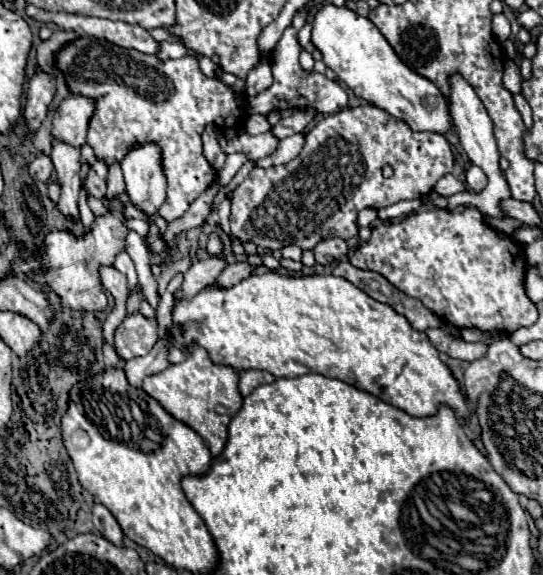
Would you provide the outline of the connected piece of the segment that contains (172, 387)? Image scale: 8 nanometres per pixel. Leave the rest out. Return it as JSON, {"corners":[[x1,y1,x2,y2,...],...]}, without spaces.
{"corners":[[195,345,183,363,169,365,165,371,145,377,143,391,155,397,175,419,195,429,203,437,211,455,217,457,227,441,227,425,243,403,237,383,239,375,233,367,213,363,207,351]]}

